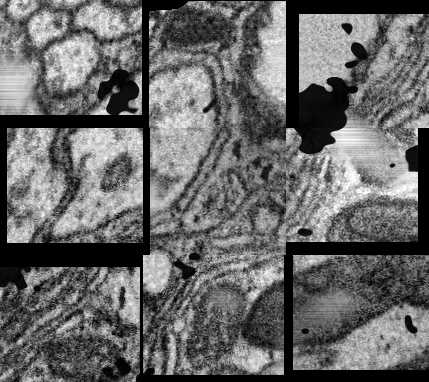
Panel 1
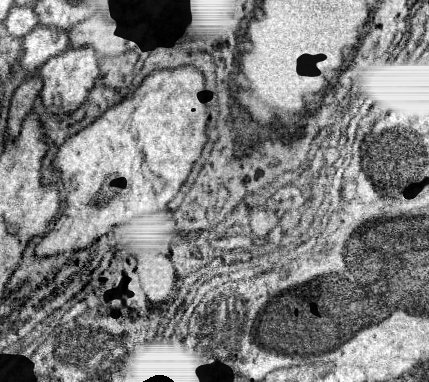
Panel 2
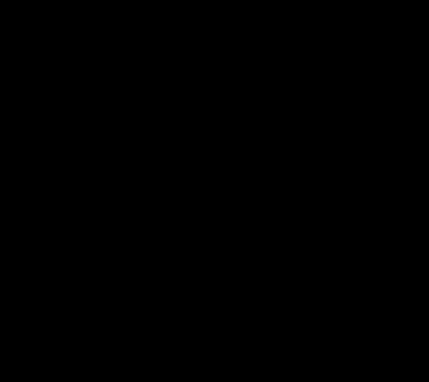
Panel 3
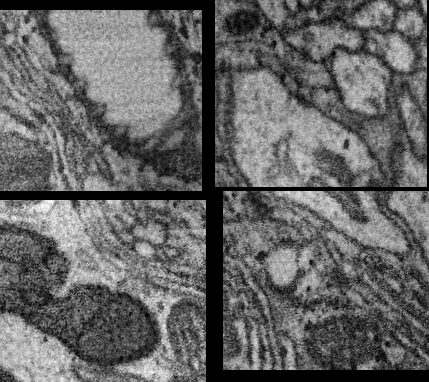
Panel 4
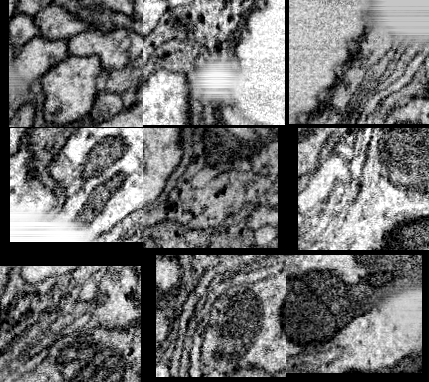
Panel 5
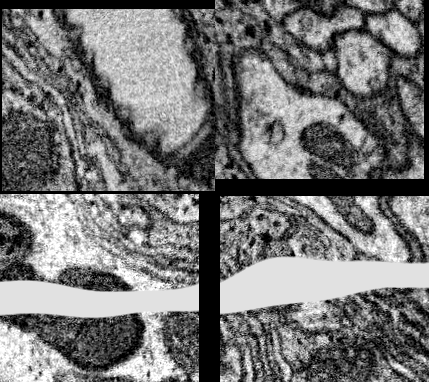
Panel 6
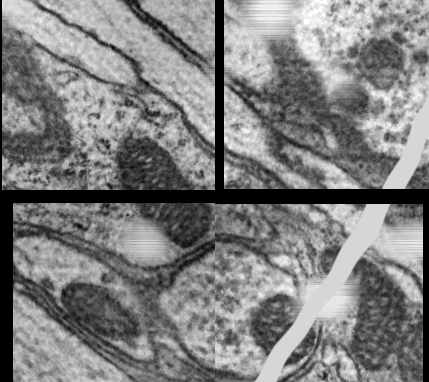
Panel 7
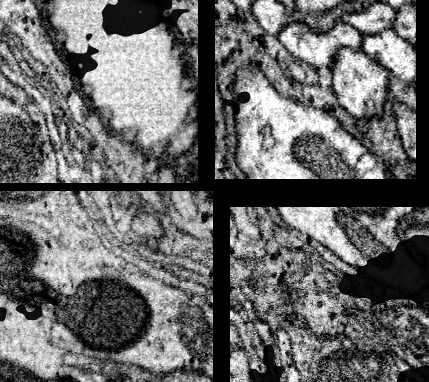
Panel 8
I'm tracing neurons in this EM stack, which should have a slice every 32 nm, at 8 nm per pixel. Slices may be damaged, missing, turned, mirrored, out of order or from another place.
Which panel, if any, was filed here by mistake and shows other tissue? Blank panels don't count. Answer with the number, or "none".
7

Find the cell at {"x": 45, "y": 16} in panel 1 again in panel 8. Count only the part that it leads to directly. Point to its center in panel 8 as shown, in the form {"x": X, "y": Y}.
{"x": 388, "y": 49}

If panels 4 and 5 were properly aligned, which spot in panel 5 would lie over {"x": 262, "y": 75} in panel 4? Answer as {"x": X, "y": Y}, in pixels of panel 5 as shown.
{"x": 161, "y": 76}

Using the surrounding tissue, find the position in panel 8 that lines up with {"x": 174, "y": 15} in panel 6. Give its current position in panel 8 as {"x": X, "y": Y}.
{"x": 161, "y": 31}

